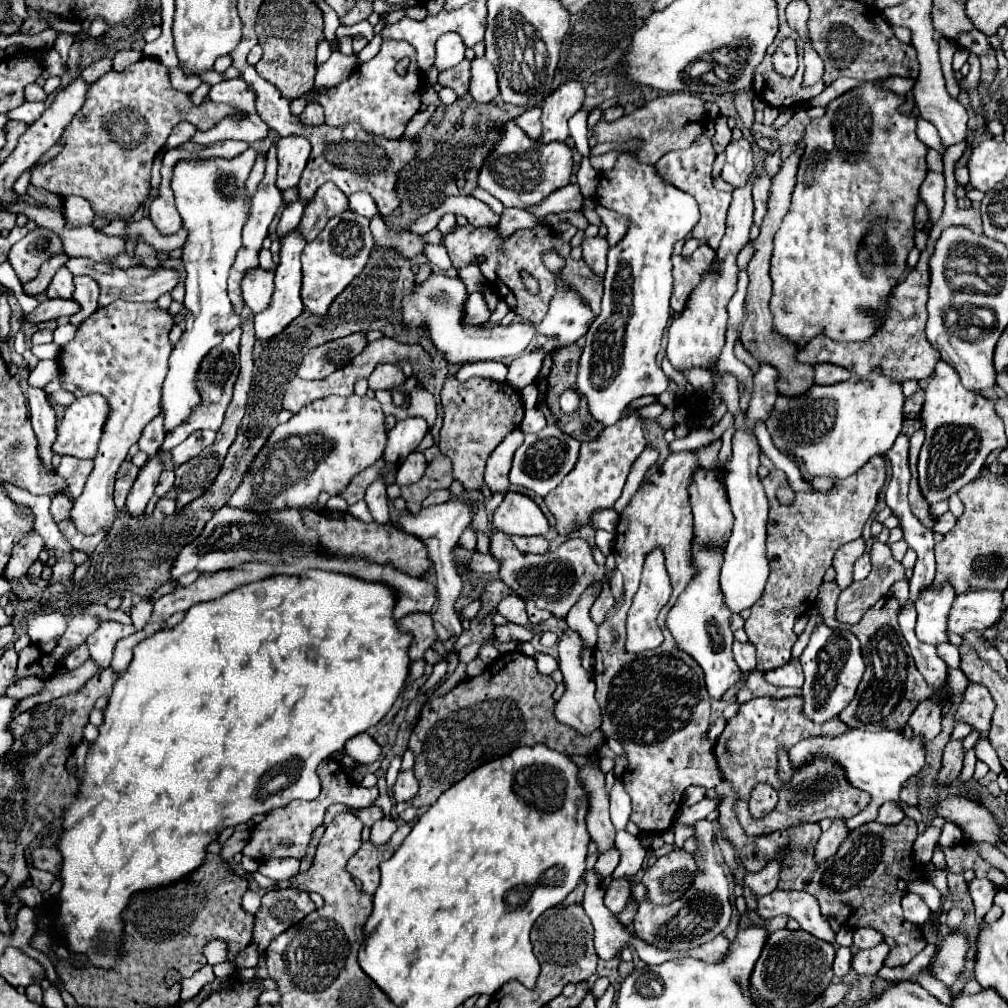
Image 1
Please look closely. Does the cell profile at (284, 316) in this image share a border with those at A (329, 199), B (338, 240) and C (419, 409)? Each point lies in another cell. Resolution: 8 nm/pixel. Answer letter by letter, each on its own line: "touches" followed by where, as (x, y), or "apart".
A: touches (301, 235)
B: touches (301, 277)
C: apart

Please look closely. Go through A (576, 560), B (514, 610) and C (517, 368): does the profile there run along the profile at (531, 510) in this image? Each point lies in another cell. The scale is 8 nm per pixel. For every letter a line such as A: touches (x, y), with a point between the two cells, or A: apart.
A: touches (504, 532)
B: apart
C: apart

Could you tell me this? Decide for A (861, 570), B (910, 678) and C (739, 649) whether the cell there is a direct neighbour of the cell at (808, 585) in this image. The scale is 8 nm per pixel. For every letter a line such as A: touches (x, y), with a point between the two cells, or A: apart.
A: apart
B: touches (817, 593)
C: touches (756, 653)

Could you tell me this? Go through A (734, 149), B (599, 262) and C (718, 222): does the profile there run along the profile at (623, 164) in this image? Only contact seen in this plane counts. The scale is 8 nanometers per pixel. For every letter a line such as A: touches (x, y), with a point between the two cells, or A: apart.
A: apart
B: touches (606, 261)
C: touches (683, 192)

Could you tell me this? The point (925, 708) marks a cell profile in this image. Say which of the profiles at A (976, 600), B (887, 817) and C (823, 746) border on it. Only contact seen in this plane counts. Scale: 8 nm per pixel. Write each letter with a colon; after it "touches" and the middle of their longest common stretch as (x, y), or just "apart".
A: apart
B: apart
C: touches (920, 738)

